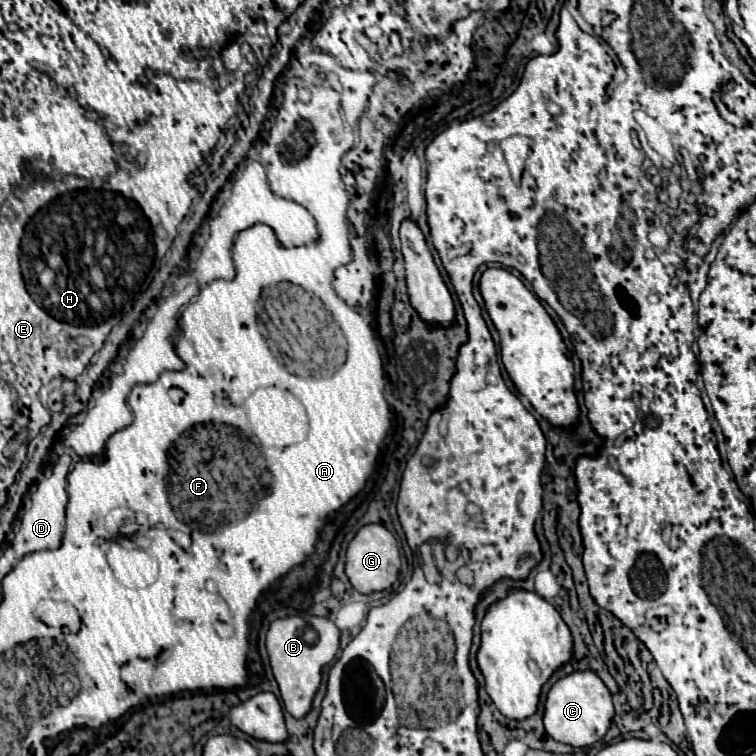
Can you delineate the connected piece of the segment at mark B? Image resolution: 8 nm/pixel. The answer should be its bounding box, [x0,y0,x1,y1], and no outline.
[267,617,339,719]

